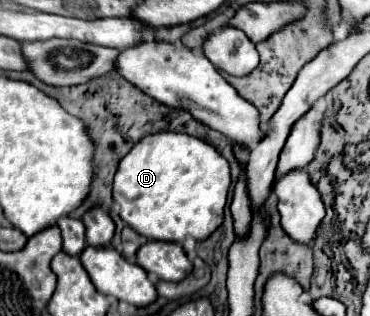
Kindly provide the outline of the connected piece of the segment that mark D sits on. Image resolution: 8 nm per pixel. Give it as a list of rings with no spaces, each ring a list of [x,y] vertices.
[[[155,133],[143,137],[119,163],[113,181],[113,201],[121,207],[121,219],[149,241],[183,243],[187,237],[195,241],[207,239],[223,223],[227,193],[231,185],[231,167],[217,149],[197,137],[185,133]]]

